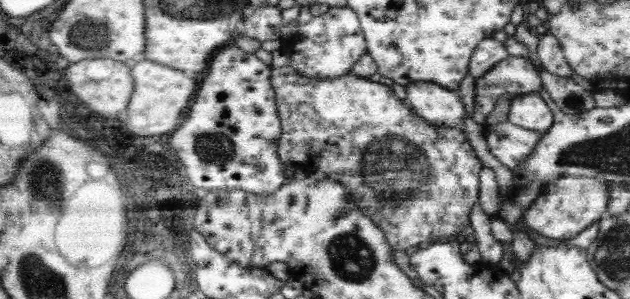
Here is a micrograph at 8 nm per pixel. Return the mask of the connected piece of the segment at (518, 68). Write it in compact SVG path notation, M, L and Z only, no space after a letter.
M509 56L495 64L482 78L474 80L475 105L472 118L483 124L493 107L505 95L516 98L542 87L540 72L530 57Z

